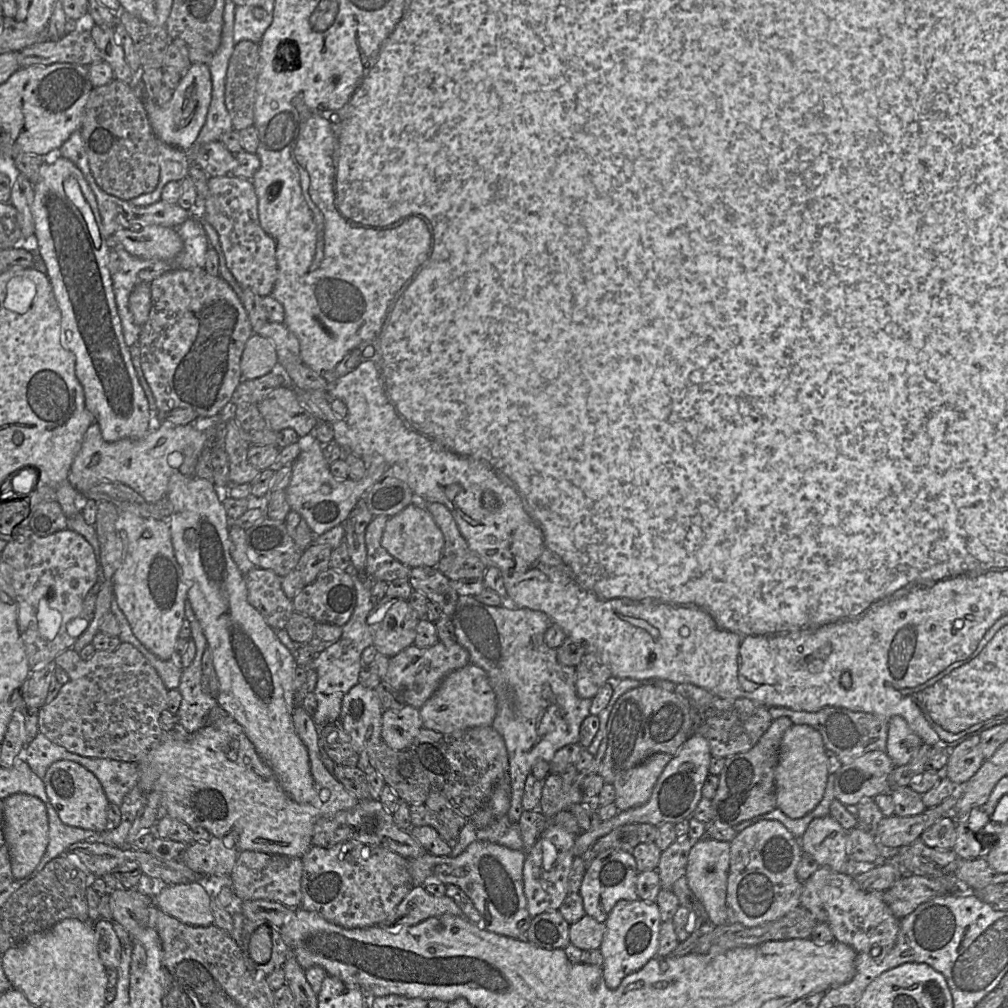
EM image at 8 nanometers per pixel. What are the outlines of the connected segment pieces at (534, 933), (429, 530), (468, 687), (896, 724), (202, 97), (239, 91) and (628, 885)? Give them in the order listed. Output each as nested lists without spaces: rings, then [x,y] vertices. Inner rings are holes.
[[[558,910],[542,913],[531,920],[525,940],[546,950],[569,945],[569,923]]]
[[[415,501],[388,519],[381,545],[392,557],[409,568],[437,567],[444,547],[444,536],[432,515],[421,502]]]
[[[473,663],[448,674],[434,694],[419,708],[423,727],[449,734],[478,726],[491,726],[496,716],[496,696],[488,674]]]
[[[895,715],[888,719],[885,752],[895,766],[902,766],[910,762],[921,744],[922,739],[911,730],[902,716]]]
[[[193,63],[182,75],[168,103],[159,105],[156,101],[143,97],[144,108],[155,136],[168,145],[189,152],[205,123],[211,102],[211,92],[209,66],[203,63]]]
[[[242,40],[234,45],[225,81],[225,106],[235,131],[254,125],[259,45]]]
[[[609,849],[598,854],[587,868],[578,892],[583,900],[585,915],[594,918],[599,923],[605,923],[618,901],[637,900],[638,874],[637,864],[632,853]]]

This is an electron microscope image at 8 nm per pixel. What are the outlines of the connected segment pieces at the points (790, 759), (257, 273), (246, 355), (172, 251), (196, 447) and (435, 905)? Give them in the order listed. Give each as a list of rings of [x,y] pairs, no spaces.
[[[793,724],[784,733],[775,769],[777,808],[786,816],[798,819],[811,812],[822,800],[828,771],[826,747],[819,731],[807,724]]]
[[[231,174],[210,177],[208,187],[202,218],[216,230],[228,269],[241,287],[261,297],[271,295],[278,276],[275,241],[260,224],[258,198],[251,180]]]
[[[253,333],[245,344],[240,370],[243,379],[252,380],[278,370],[274,341]]]
[[[160,225],[145,226],[138,231],[119,229],[107,237],[107,243],[111,248],[120,244],[129,254],[142,259],[172,259],[183,248],[176,228]]]
[[[197,419],[187,425],[170,425],[155,423],[152,429],[142,439],[125,438],[116,442],[106,442],[100,427],[93,423],[86,431],[81,448],[77,453],[68,475],[68,480],[78,493],[86,492],[100,483],[126,484],[141,495],[148,503],[156,504],[167,496],[170,479],[176,473],[195,476],[195,467],[203,449],[208,446],[208,438],[202,430],[203,423],[209,420]]]
[[[414,886],[394,913],[378,926],[386,928],[414,926],[431,917],[444,914],[463,916],[461,909],[452,898],[436,897],[428,893],[423,886]]]

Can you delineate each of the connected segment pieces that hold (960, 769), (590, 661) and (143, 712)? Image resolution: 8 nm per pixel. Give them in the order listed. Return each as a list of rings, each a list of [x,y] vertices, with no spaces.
[[[978,734],[971,735],[950,749],[943,776],[961,786],[977,772],[984,760]]]
[[[586,653],[576,666],[577,695],[593,699],[611,677],[611,671],[596,654]]]
[[[121,642],[114,651],[95,651],[89,660],[83,660],[78,652],[68,649],[54,662],[66,671],[69,680],[55,699],[45,703],[38,712],[38,730],[51,742],[83,757],[138,763],[161,741],[165,732],[160,725],[160,715],[167,709],[168,689],[154,667],[132,644]]]

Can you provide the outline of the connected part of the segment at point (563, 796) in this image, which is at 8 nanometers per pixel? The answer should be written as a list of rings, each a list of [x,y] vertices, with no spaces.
[[[549,774],[544,780],[540,811],[549,820],[558,812],[581,803],[582,796],[578,786],[571,786],[560,774]]]

